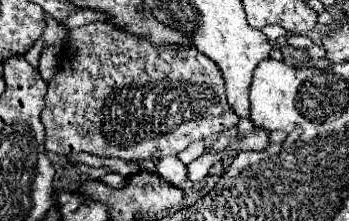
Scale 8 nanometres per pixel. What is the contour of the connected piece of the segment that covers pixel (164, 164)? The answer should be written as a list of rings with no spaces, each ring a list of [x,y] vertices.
[[[175,156],[161,158],[161,162],[157,162],[157,172],[175,186],[187,180],[187,166],[181,164],[181,160],[177,160]]]

